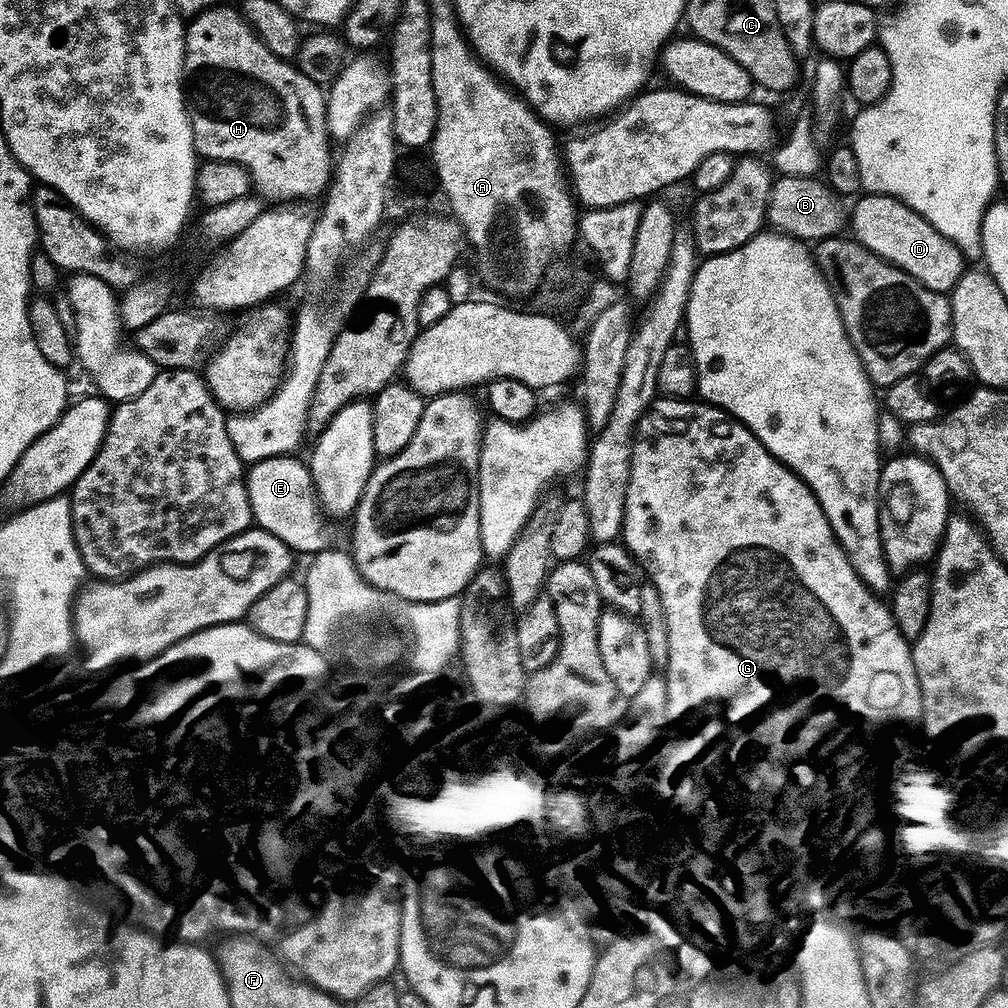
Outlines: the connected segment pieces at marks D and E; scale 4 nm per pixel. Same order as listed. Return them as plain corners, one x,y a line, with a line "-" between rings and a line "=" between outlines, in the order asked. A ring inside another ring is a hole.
865,195
855,201
856,209
850,212
850,228
854,230
855,239
866,250
873,252
878,258
898,266
906,274
910,274
922,286
935,292
950,294
958,286
966,271
966,257
947,240
926,218
919,216
910,206
892,196
=
279,456
251,465
246,481
255,527
268,533
273,541
281,540
286,547
293,548
288,549
293,553
305,552
305,557
311,558
333,547
332,536
324,525
325,517
316,495
311,467
296,459
300,458

